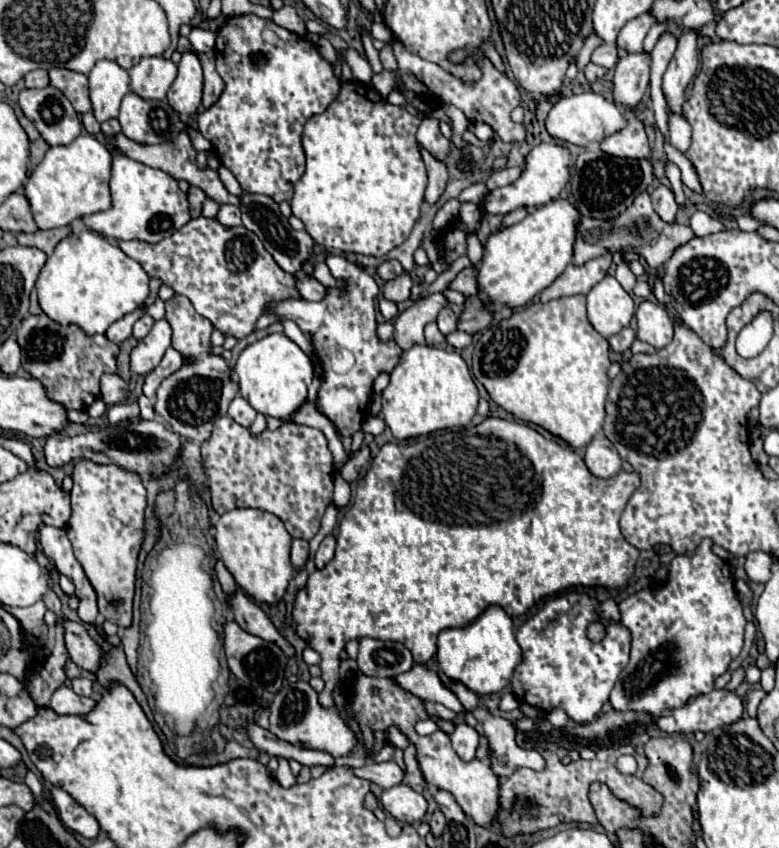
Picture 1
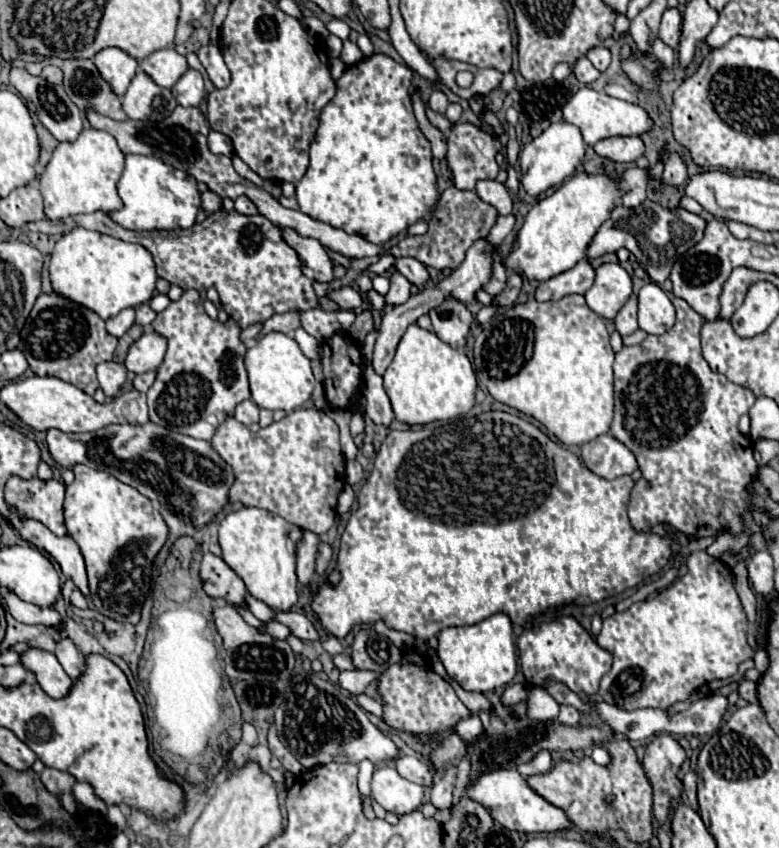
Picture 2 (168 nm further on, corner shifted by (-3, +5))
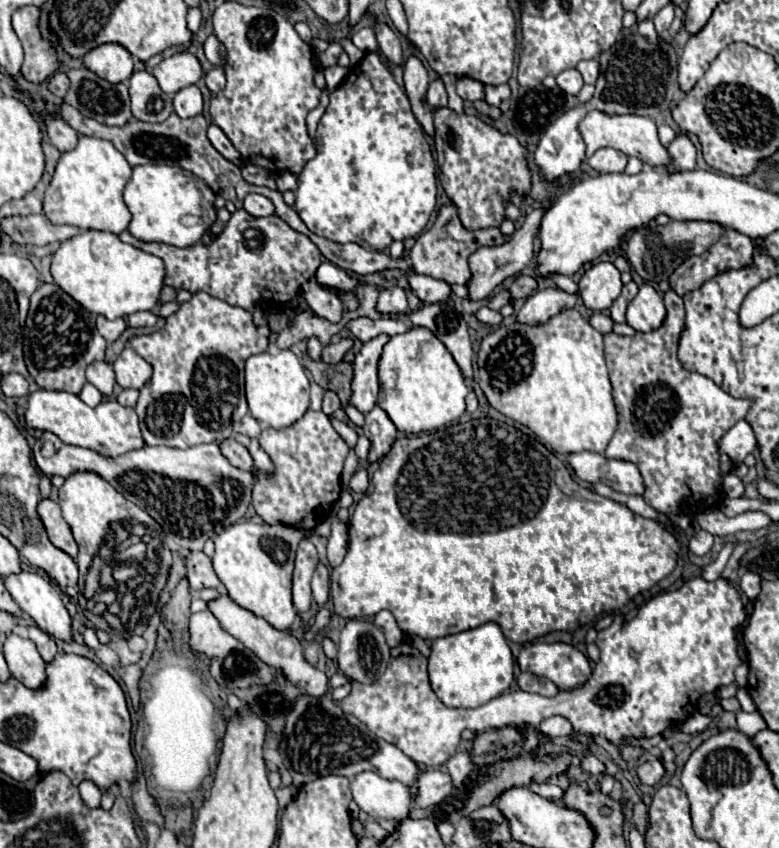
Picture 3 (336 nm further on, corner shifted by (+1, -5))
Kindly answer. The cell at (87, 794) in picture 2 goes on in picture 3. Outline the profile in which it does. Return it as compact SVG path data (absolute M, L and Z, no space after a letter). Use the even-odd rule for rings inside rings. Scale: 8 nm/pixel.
M82 782L80 786L80 796L82 796L82 800L84 800L84 804L88 806L88 808L100 808L100 796L102 796L102 792L96 788L96 784L92 784L92 782Z

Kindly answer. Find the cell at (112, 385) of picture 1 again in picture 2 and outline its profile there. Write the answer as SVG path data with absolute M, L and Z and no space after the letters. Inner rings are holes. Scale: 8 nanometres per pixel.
M100 362L96 366L100 388L108 398L114 398L126 382L126 368L116 362Z

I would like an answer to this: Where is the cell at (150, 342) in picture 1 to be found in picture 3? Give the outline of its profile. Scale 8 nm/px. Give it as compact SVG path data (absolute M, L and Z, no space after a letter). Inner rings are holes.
M124 348L124 352L112 364L116 372L116 382L122 388L136 388L140 390L152 378L152 366L134 352L134 348Z

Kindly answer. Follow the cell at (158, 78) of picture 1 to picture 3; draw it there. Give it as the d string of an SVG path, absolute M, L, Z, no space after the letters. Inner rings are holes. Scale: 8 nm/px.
M182 52L164 58L158 66L150 70L150 74L158 80L158 86L166 94L176 94L178 90L196 84L202 76L202 68L196 56L192 56L190 52Z

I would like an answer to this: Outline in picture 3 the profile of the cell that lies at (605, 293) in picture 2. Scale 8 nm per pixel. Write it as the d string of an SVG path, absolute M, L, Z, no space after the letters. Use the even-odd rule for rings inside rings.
M608 260L596 262L590 270L584 272L578 294L584 300L584 306L592 312L604 312L622 292L622 280L616 266Z

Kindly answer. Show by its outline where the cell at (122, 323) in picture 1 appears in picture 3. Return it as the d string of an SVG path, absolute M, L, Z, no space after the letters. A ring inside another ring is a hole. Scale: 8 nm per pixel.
M98 316L98 332L106 342L114 342L120 338L120 334L126 330L126 322L122 318L106 320L104 316Z

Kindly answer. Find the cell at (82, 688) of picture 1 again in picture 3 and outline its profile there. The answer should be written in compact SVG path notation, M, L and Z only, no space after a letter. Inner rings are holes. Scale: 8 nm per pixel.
M28 628L28 634L30 634L30 640L36 644L40 656L46 662L52 662L56 658L56 654L60 652L58 646L56 646L56 642L48 634L44 634L42 630L38 630L38 628Z

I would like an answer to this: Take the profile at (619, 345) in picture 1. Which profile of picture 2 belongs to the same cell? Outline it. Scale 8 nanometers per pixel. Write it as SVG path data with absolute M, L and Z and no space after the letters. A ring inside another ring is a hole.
M632 294L632 298L628 298L628 302L622 306L620 314L616 314L614 324L616 324L616 330L622 336L628 336L638 328L638 322L636 322L636 294Z

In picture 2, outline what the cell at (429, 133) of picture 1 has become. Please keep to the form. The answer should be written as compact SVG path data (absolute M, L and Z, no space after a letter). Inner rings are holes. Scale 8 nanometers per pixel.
M434 90L434 92L430 94L430 98L428 98L428 106L430 106L434 112L446 112L448 104L450 104L450 100L448 100L448 96L446 96L444 90Z

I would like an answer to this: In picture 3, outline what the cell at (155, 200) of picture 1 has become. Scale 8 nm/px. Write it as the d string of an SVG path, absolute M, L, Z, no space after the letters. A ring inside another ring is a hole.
M162 164L132 168L132 176L124 188L124 204L132 214L128 232L144 242L164 242L186 248L196 244L216 220L214 192L206 186L198 186L188 172Z

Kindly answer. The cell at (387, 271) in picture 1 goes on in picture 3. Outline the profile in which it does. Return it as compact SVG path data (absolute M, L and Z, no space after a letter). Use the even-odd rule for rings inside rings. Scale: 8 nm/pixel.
M408 274L408 284L412 292L424 302L424 304L434 304L434 302L444 302L450 296L450 286L442 280L432 280L430 276L420 276L420 274Z

